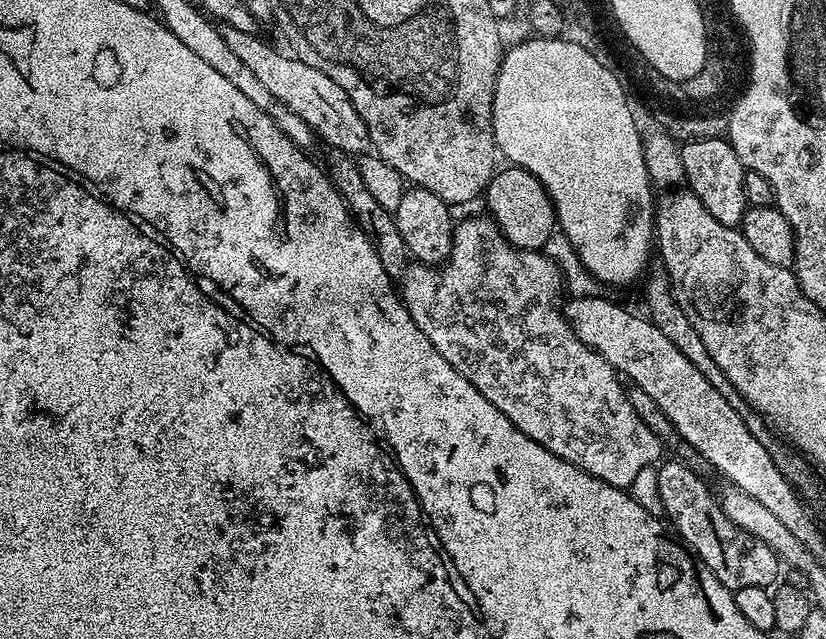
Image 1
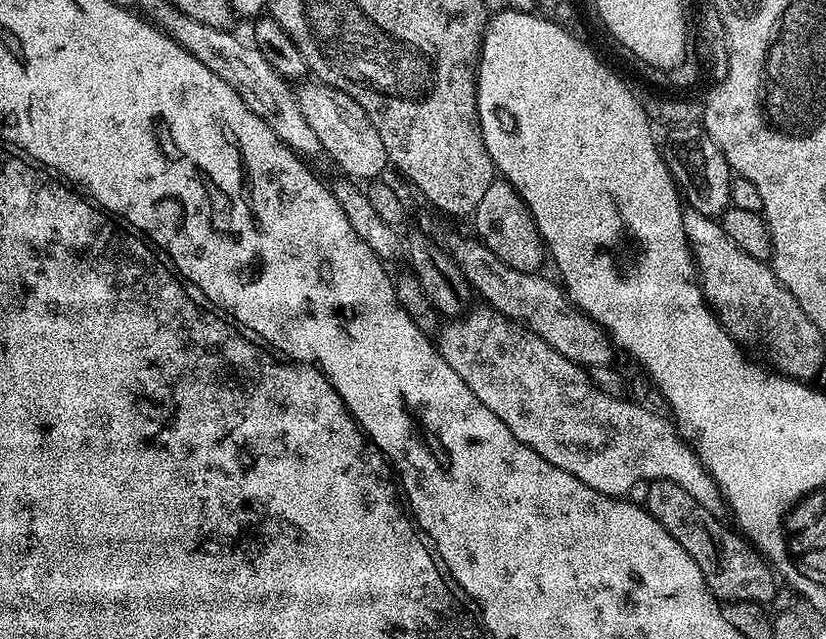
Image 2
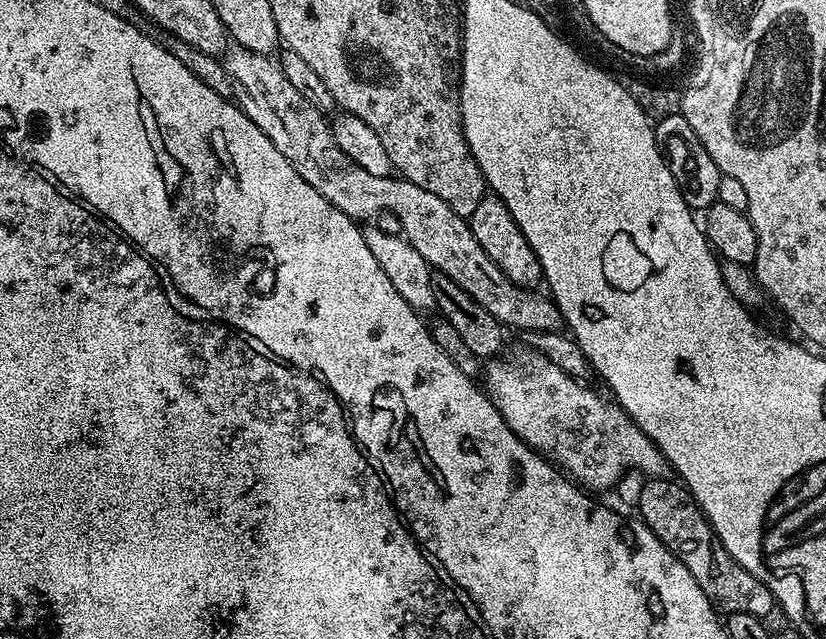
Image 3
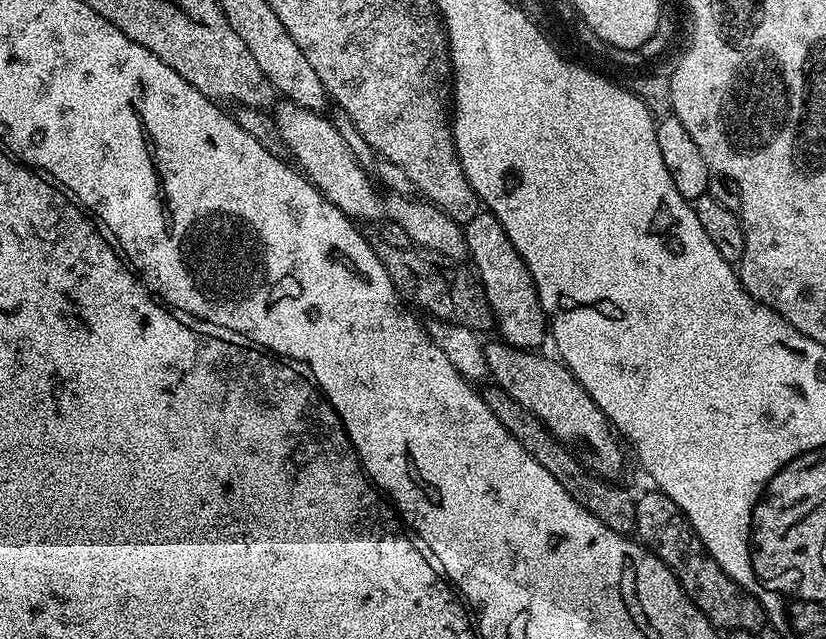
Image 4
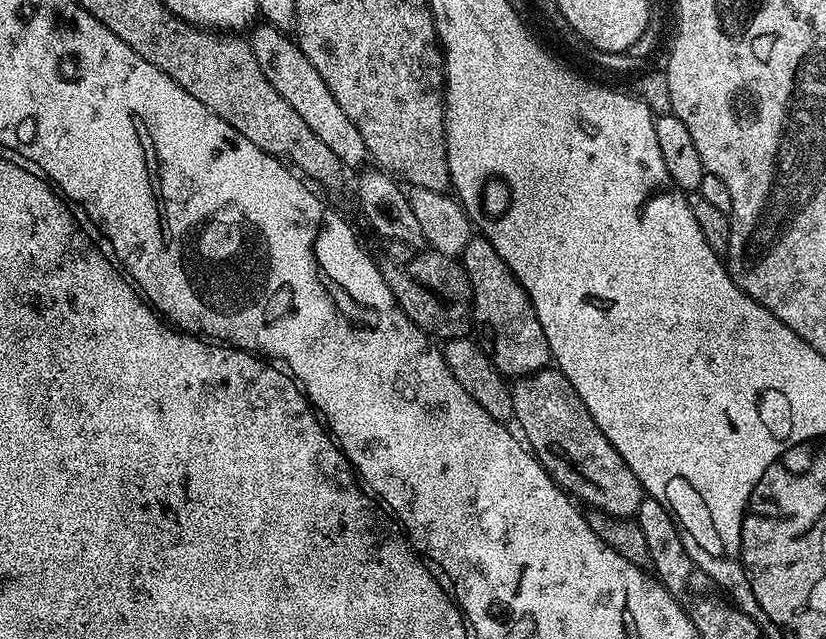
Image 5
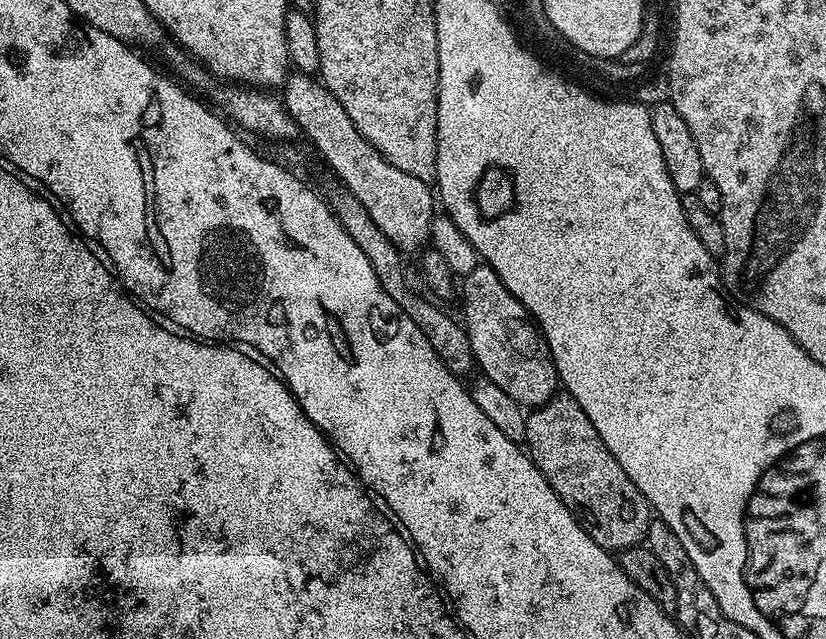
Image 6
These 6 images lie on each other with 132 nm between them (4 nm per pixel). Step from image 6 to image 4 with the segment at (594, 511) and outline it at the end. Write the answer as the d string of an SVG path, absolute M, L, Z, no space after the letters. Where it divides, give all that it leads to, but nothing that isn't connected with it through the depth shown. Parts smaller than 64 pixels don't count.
M488 342L484 346L488 375L495 387L510 394L514 402L526 406L530 414L537 416L564 445L579 455L580 461L588 467L589 472L603 476L605 480L619 481L619 476L624 472L621 441L609 424L606 414L602 414L594 398L586 394L572 371L551 355L539 356L541 353L536 350L515 348L503 342L495 343Z

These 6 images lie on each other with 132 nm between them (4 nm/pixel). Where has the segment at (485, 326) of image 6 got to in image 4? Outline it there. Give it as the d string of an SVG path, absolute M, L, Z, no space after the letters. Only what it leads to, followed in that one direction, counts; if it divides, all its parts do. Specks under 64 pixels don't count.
M482 210L474 218L470 218L463 229L468 247L467 259L472 260L476 267L475 275L490 302L495 331L500 331L499 339L515 348L539 349L539 344L546 340L550 325L542 310L534 278L530 278L526 262L522 262L518 250L514 250L514 242L506 238L502 222L498 222L492 212Z

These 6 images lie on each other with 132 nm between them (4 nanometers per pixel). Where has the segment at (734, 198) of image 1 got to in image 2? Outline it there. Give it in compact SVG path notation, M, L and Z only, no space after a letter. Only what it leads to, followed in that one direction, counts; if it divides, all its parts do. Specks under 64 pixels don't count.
M676 126L669 132L672 133L662 140L662 155L687 207L713 218L723 217L732 203L730 182L734 173L722 150L708 137L703 127Z

